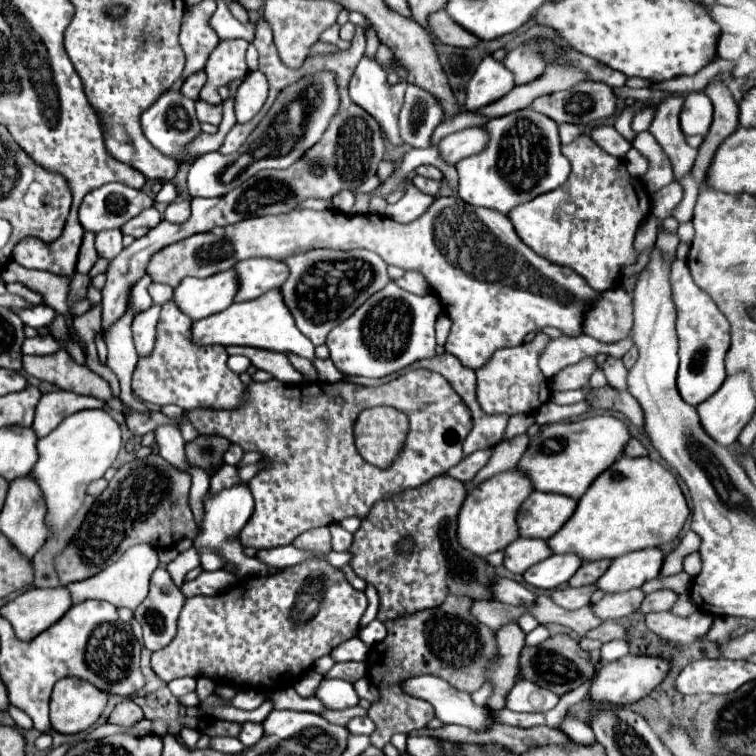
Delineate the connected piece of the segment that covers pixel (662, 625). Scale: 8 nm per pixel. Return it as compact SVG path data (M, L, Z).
M696 610L688 618L674 616L672 612L658 612L658 614L646 614L646 626L664 640L680 642L680 644L692 644L698 640L704 640L706 632L712 628L714 616Z

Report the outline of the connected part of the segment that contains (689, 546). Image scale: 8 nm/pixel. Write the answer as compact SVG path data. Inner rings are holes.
M690 530L690 532L682 538L680 546L676 548L676 554L678 554L678 558L686 558L688 554L696 552L698 546L700 546L700 538L698 538L698 534L694 534L694 532Z

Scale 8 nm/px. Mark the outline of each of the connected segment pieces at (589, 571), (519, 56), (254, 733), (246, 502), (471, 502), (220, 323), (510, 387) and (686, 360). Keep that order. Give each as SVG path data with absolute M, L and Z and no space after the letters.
M594 560L594 562L584 562L580 570L568 580L570 586L586 586L594 584L610 566L610 560Z
M518 44L514 50L510 50L502 64L506 64L506 68L510 68L510 72L514 72L514 84L528 84L530 80L536 80L538 76L542 76L544 72L544 62L538 56L538 52L528 52L528 48L524 48L522 44Z
M252 722L242 724L242 732L238 738L244 746L254 746L262 738L262 724L252 724Z
M234 486L234 488L222 490L218 494L212 494L208 490L202 504L204 504L204 516L202 516L200 534L196 538L196 550L200 556L200 568L202 570L214 572L214 570L224 570L226 566L234 566L238 578L272 576L272 574L280 572L280 568L272 568L258 558L246 556L244 546L240 544L238 534L242 532L244 524L248 522L248 518L254 512L254 500L252 500L252 492L248 486Z
M518 468L500 472L494 478L484 480L482 484L474 486L458 514L458 542L474 552L476 556L488 556L496 550L504 550L508 544L512 544L514 538L520 538L516 514L520 504L534 492L534 486L530 484L530 478L526 472L518 472Z
M272 288L270 292L258 296L256 300L248 302L234 302L226 310L216 312L214 316L208 316L206 320L198 320L192 326L192 336L194 342L200 346L210 346L210 344L220 344L220 346L254 346L254 348L264 348L272 352L282 352L282 354L296 354L306 360L310 360L318 372L318 382L342 382L344 374L332 364L332 360L320 360L314 354L314 344L296 328L294 318L290 310L284 304L284 298L280 294L280 288Z
M536 334L532 342L520 344L516 348L502 348L494 352L484 368L476 370L478 376L478 402L486 414L534 414L542 404L550 400L550 386L546 376L538 368L538 356L550 338L546 334Z
M678 264L670 270L670 282L672 300L676 306L676 336L680 356L678 390L688 404L698 406L700 402L710 398L726 378L724 356L730 348L730 324L726 322L714 300L696 286L686 264Z

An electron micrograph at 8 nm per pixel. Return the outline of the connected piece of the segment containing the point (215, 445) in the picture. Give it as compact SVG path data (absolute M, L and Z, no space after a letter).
M198 436L190 444L186 444L186 458L194 466L202 466L208 474L214 474L214 464L222 462L224 452L228 450L230 442L220 436Z

